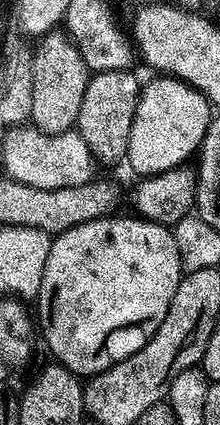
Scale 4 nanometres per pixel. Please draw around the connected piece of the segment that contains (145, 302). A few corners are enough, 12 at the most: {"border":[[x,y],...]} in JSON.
{"border":[[103,216],[59,233],[34,297],[81,378],[162,326],[172,228]]}

